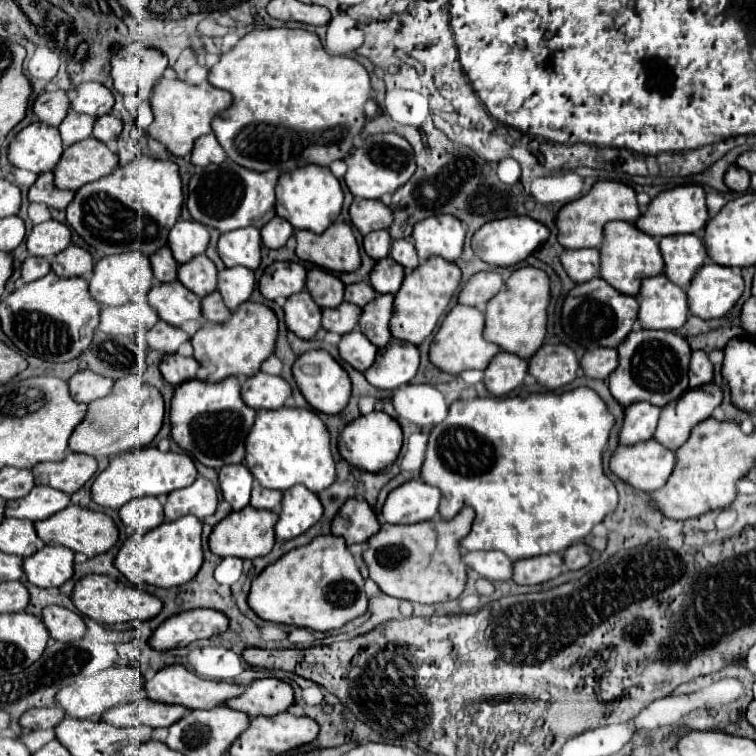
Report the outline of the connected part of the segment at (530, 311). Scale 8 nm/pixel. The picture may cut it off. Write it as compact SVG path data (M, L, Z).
M520 267L512 271L504 287L486 305L484 337L504 351L530 359L544 343L550 305L550 277L538 267Z

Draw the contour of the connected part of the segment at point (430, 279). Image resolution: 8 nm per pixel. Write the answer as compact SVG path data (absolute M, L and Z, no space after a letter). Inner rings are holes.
M430 257L428 261L420 263L416 269L412 269L404 281L400 291L394 295L394 317L390 321L390 331L396 339L410 341L412 345L420 345L438 325L440 317L446 313L448 303L456 295L460 287L462 271L456 263L442 261L442 257Z

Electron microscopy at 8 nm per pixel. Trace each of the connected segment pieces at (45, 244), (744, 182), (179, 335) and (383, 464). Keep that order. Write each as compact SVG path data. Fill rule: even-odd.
M54 219L44 221L40 225L34 225L32 233L26 239L26 245L30 255L52 259L70 245L70 229Z
M730 165L730 167L726 169L724 183L726 183L732 191L744 193L746 189L750 189L750 173L748 173L746 169L740 169L740 167L736 167L736 165Z
M158 321L156 327L150 329L148 335L146 335L148 345L152 349L160 351L160 353L176 353L178 347L188 339L190 339L190 335L186 331L182 331L178 327L172 327L164 321Z
M372 411L370 415L362 415L354 419L350 425L344 427L344 431L338 437L338 449L340 455L354 467L362 467L370 473L382 473L388 469L402 447L402 429L396 419L386 415L384 411Z

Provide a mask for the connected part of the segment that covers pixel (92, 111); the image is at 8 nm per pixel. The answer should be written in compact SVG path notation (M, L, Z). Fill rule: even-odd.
M82 83L76 87L76 97L72 99L72 109L78 113L102 117L114 107L112 91L102 83Z

